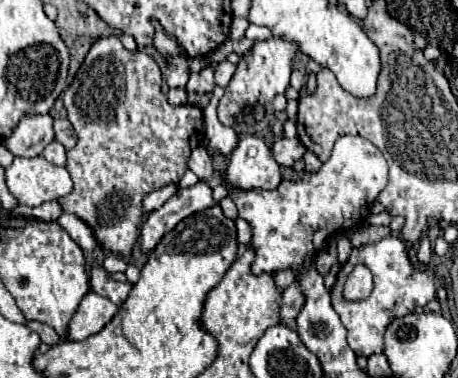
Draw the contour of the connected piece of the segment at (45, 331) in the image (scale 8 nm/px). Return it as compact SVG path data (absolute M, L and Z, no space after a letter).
M29 321L27 323L35 333L39 333L39 337L41 337L41 341L45 343L45 345L57 345L59 343L59 335L55 333L55 329L53 327L49 327L49 325L45 325L45 323L39 323L39 321Z

